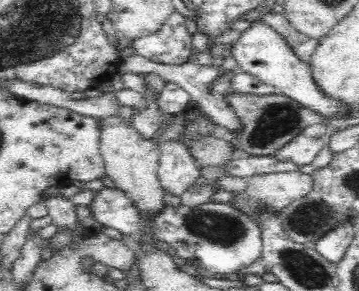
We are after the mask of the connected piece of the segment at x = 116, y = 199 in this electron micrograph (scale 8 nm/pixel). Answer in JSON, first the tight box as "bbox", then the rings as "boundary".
{"bbox":[87,186,139,235],"boundary":[[[104,186],[96,190],[87,207],[101,226],[116,229],[123,235],[139,230],[138,214],[119,189]]]}

